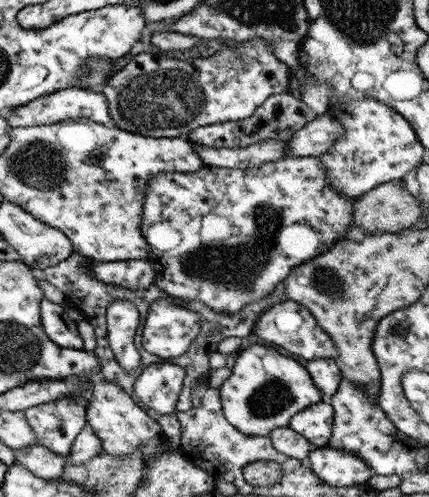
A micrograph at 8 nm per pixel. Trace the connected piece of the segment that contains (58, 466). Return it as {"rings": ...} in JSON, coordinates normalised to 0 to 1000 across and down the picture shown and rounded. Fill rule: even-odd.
{"rings":[[[89,893],[70,895],[65,903],[37,905],[35,930],[107,966],[131,966],[131,960],[140,960],[156,946],[159,936],[168,936],[161,918],[140,918],[138,911]]]}

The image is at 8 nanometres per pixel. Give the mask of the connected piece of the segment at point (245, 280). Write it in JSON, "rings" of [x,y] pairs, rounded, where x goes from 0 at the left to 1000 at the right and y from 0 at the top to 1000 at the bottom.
{"rings":[[[669,314],[646,326],[620,328],[606,338],[583,342],[478,334],[457,346],[396,346],[354,354],[340,368],[329,467],[350,497],[343,521],[359,533],[361,547],[368,551],[361,571],[373,584],[382,584],[394,598],[476,608],[499,628],[559,628],[573,612],[615,602],[615,596],[627,596],[639,588],[643,571],[660,567],[690,535],[741,519],[755,507],[769,505],[795,481],[802,481],[814,467],[811,459],[818,459],[825,427],[828,406],[811,402],[772,370],[741,314]]]}

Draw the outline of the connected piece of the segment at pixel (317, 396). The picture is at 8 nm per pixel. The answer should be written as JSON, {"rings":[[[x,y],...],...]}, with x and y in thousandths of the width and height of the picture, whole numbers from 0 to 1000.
{"rings":[[[604,690],[562,702],[552,712],[541,753],[513,777],[520,829],[529,845],[559,869],[583,877],[627,877],[641,861],[671,859],[681,841],[720,817],[762,803],[727,767],[716,738],[683,720],[648,710]]]}

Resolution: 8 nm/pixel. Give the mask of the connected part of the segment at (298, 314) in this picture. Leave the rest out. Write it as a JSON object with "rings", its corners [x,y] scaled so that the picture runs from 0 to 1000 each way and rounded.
{"rings":[[[655,608],[634,614],[625,624],[606,628],[592,644],[587,670],[620,688],[634,688],[667,700],[671,708],[690,716],[704,716],[713,724],[744,720],[790,720],[790,702],[769,670],[762,670],[734,642],[734,634],[706,612],[690,608]]]}

